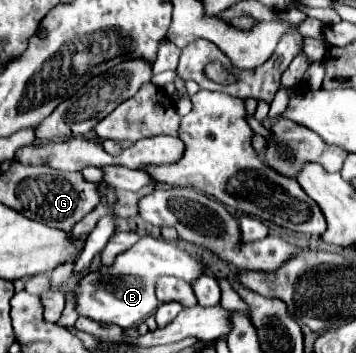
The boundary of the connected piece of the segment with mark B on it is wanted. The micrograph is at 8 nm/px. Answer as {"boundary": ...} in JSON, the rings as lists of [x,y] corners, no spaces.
{"boundary":[[[144,235],[132,249],[120,253],[112,267],[102,265],[100,271],[88,273],[82,279],[80,287],[76,289],[78,313],[100,323],[116,323],[122,329],[128,329],[138,321],[144,321],[150,313],[158,309],[158,299],[156,299],[158,277],[175,276],[186,283],[192,283],[204,273],[206,273],[206,263],[202,261],[202,257],[192,257],[188,251],[180,249],[172,241]]]}

